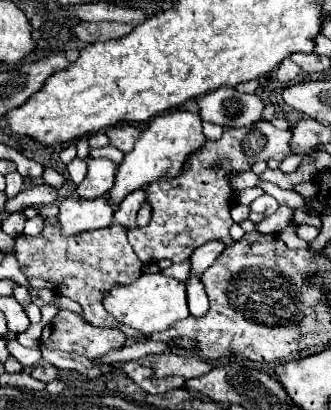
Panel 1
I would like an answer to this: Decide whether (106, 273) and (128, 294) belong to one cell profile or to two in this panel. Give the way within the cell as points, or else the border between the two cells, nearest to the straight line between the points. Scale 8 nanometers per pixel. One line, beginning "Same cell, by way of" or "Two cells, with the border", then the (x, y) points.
Two cells, with the border (113, 317), (103, 306), (104, 295), (117, 284), (129, 285), (136, 282), (136, 279), (143, 274)

